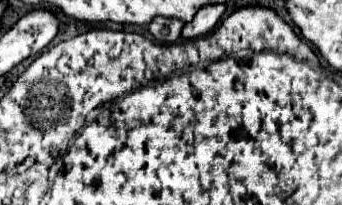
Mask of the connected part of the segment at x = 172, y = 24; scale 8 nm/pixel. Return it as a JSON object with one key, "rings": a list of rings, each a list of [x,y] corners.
{"rings":[[[157,16],[157,18],[153,18],[153,22],[149,22],[149,32],[161,44],[165,44],[165,42],[167,44],[173,44],[175,40],[179,40],[181,28],[183,28],[183,22],[181,20],[163,18],[163,16]]]}

